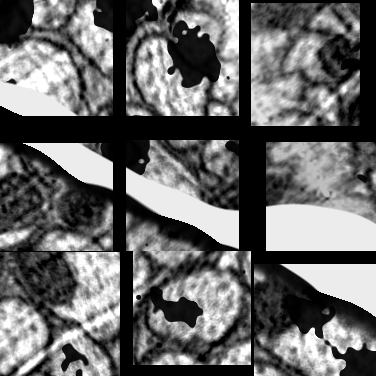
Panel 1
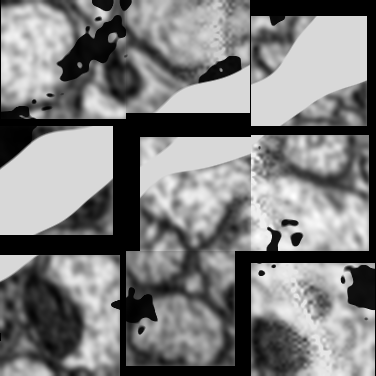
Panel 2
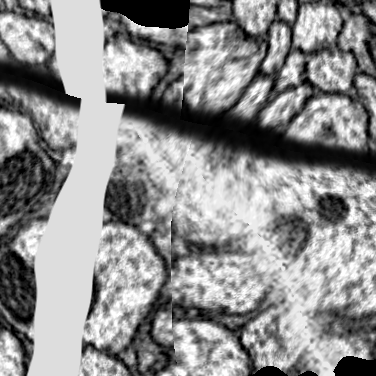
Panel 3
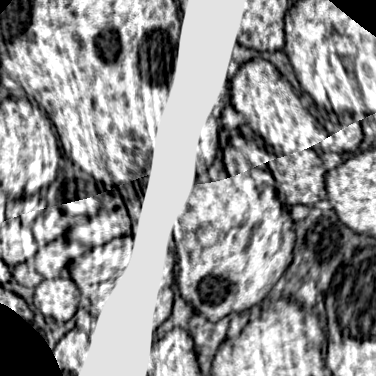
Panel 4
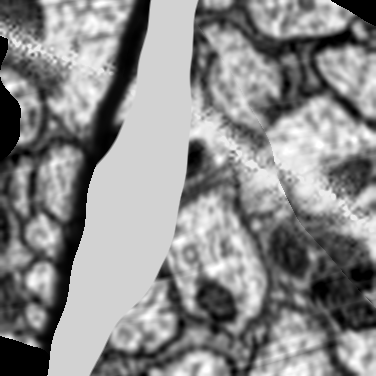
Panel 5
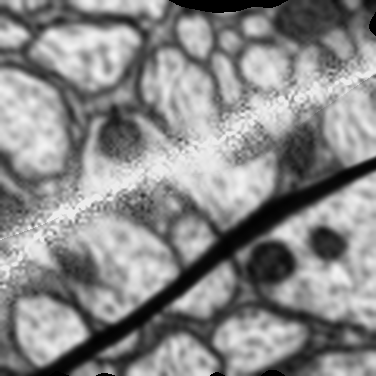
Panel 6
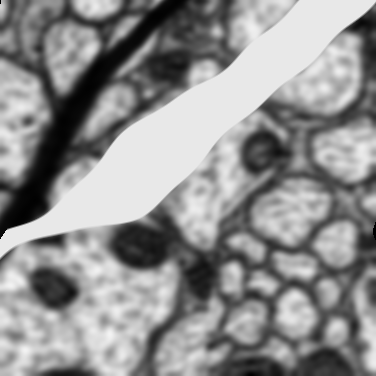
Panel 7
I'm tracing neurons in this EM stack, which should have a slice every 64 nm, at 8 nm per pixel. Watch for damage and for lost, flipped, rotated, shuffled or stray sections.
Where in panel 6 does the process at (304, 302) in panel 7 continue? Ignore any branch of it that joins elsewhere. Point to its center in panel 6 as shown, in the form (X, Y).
(261, 66)

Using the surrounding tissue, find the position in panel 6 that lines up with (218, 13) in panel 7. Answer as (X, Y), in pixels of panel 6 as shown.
(31, 188)

